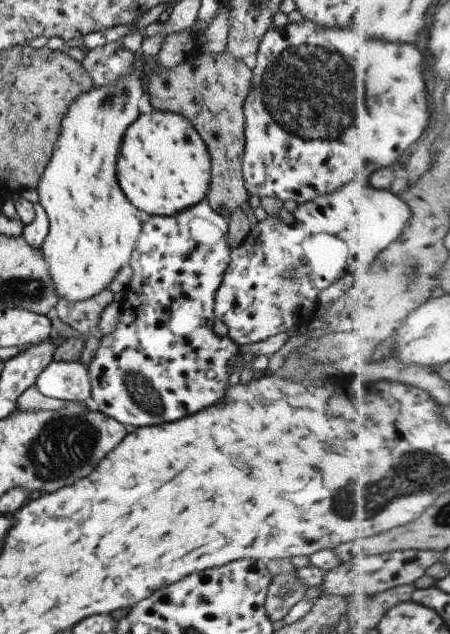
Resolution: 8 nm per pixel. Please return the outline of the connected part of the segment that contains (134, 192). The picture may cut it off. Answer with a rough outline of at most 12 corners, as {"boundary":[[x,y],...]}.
{"boundary":[[183,116],[123,133],[115,176],[144,216],[199,203],[210,158]]}

